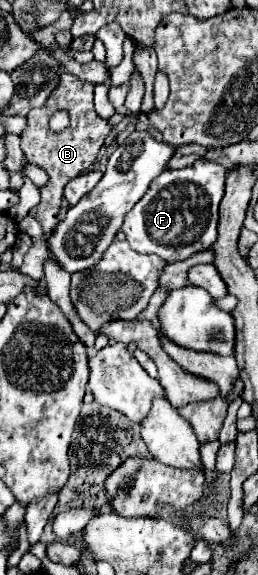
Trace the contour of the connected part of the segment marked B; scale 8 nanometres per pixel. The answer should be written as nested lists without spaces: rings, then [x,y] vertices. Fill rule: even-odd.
[[[62,72],[60,80],[58,80],[58,86],[52,90],[52,94],[44,102],[44,106],[36,108],[36,110],[32,110],[28,114],[28,126],[20,134],[20,138],[22,138],[22,152],[24,152],[26,160],[30,164],[40,166],[48,174],[48,182],[40,188],[42,202],[30,214],[30,216],[34,216],[34,218],[38,218],[42,222],[44,236],[38,242],[34,242],[34,246],[24,256],[24,264],[20,268],[20,274],[26,274],[26,276],[30,276],[34,280],[42,280],[44,278],[44,262],[48,260],[46,238],[48,238],[48,232],[52,232],[52,228],[60,222],[58,208],[60,208],[60,200],[62,200],[62,192],[64,192],[66,182],[92,168],[100,148],[104,146],[108,134],[112,132],[112,126],[96,114],[92,96],[94,96],[94,86],[92,84],[84,84],[82,80],[76,80],[76,76],[68,76],[66,72]],[[58,110],[66,110],[68,112],[70,124],[62,132],[56,134],[56,132],[50,130],[48,120]]]

